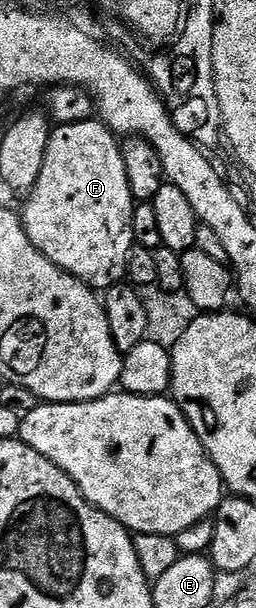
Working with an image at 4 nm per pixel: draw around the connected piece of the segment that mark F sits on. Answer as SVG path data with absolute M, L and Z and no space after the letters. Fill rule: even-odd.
M92 120L90 122L78 122L77 124L65 124L64 126L55 126L51 131L51 139L45 148L45 164L41 164L41 176L37 176L37 184L32 188L31 193L26 195L27 202L21 209L23 227L29 236L31 243L43 253L57 268L72 274L77 280L81 280L85 285L94 288L96 291L105 292L110 286L118 286L127 278L127 261L133 247L131 237L131 221L133 212L136 208L136 200L129 192L129 180L125 176L125 160L121 142L102 120Z

